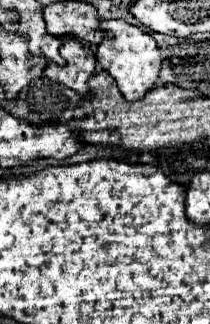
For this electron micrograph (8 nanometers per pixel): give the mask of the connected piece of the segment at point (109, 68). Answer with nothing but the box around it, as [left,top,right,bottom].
[96,20,162,100]

